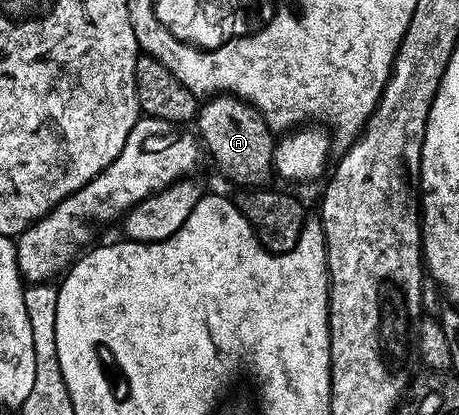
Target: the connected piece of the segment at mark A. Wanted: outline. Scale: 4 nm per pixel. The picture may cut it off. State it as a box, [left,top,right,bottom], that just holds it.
[197,94,276,186]

